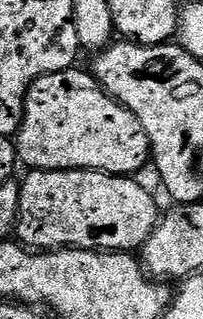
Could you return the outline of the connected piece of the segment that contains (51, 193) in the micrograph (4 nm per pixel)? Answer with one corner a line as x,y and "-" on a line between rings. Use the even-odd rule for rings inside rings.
39,171
28,172
26,179
20,180
21,196
19,197
19,217
17,218
16,238
21,246
35,251
56,251
58,249
72,249
74,251
100,251
102,253
133,253
145,246
147,237
157,228
159,210
153,195
136,178
128,175
109,175
105,171

